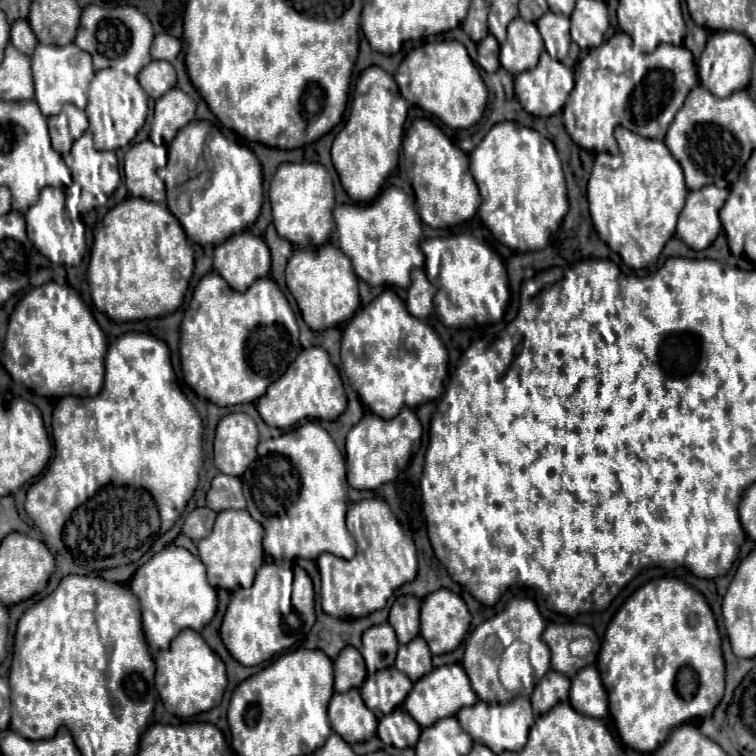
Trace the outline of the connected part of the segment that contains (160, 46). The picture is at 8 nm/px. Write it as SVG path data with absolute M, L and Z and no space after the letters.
M156 35L152 41L152 59L164 59L164 61L174 61L176 55L180 53L182 45L176 37L172 35Z

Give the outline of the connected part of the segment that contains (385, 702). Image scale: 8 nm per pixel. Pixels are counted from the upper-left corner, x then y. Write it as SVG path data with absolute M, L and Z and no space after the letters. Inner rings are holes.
M388 667L368 675L364 685L360 687L360 693L364 703L378 717L382 717L401 706L410 689L412 689L412 681L396 667Z

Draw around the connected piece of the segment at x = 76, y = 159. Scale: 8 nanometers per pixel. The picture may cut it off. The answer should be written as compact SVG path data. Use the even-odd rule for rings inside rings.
M84 131L78 137L70 151L64 155L72 175L72 184L66 189L66 214L75 219L88 213L90 209L106 205L108 197L120 185L120 171L118 171L118 157L114 151L98 151L92 145L92 133Z

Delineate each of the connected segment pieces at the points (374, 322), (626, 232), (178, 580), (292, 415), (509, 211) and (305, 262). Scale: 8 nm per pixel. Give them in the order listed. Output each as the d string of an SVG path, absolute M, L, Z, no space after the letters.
M392 289L380 293L372 303L368 303L346 323L342 333L340 357L342 371L346 373L350 387L358 393L360 401L382 419L396 417L404 405L416 409L426 401L438 399L444 391L444 380L448 377L448 353L440 337L428 323L412 317L404 301Z
M614 127L612 137L614 137L617 154L598 153L594 157L594 167L592 167L592 173L588 179L590 217L598 231L598 237L612 251L616 251L630 269L646 269L658 261L666 241L674 235L676 221L678 221L680 209L684 207L688 190L684 183L680 163L672 157L672 153L664 145L664 141L642 137L624 127Z
M173 544L158 551L150 561L136 569L130 589L142 605L142 627L152 656L168 649L176 633L186 627L202 631L202 627L212 621L218 605L216 589L206 581L204 563L188 549Z
M310 347L298 353L286 373L276 379L268 391L256 401L256 409L260 417L278 429L288 429L302 419L336 419L346 409L346 393L340 379L338 369L330 363L326 349Z
M516 121L496 123L486 137L478 143L478 147L470 153L470 173L480 189L482 203L478 215L482 223L490 229L490 233L506 247L514 251L534 251L544 249L548 237L560 227L566 211L566 181L562 173L562 163L558 157L544 157L544 139L538 131L524 127Z
M332 243L314 249L294 249L286 265L286 285L302 311L304 323L312 331L322 331L346 323L360 307L358 277L352 269L352 263Z

